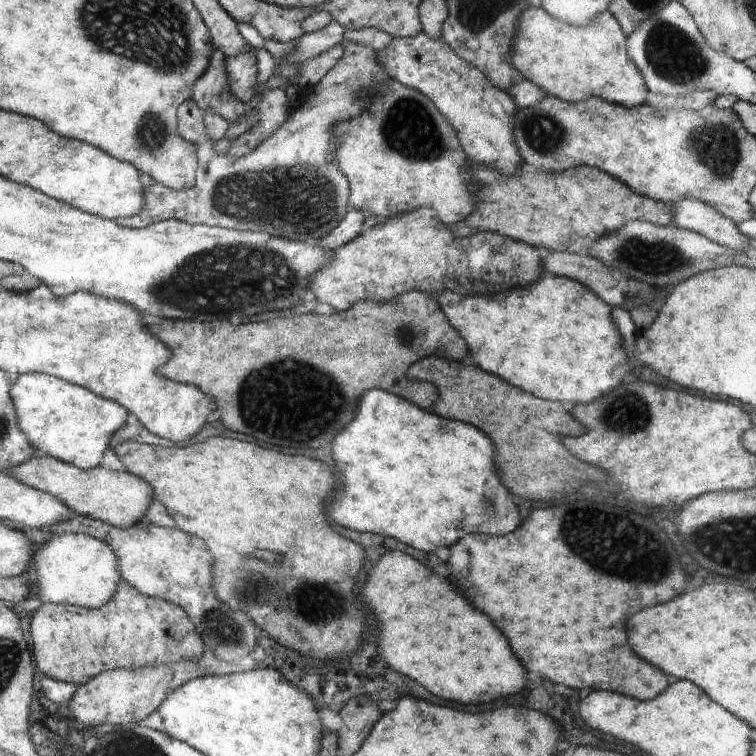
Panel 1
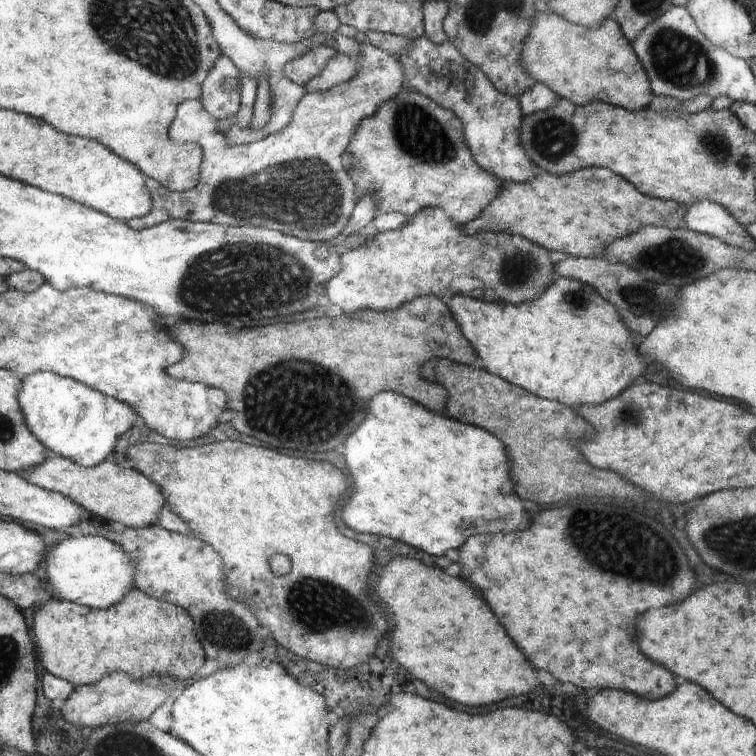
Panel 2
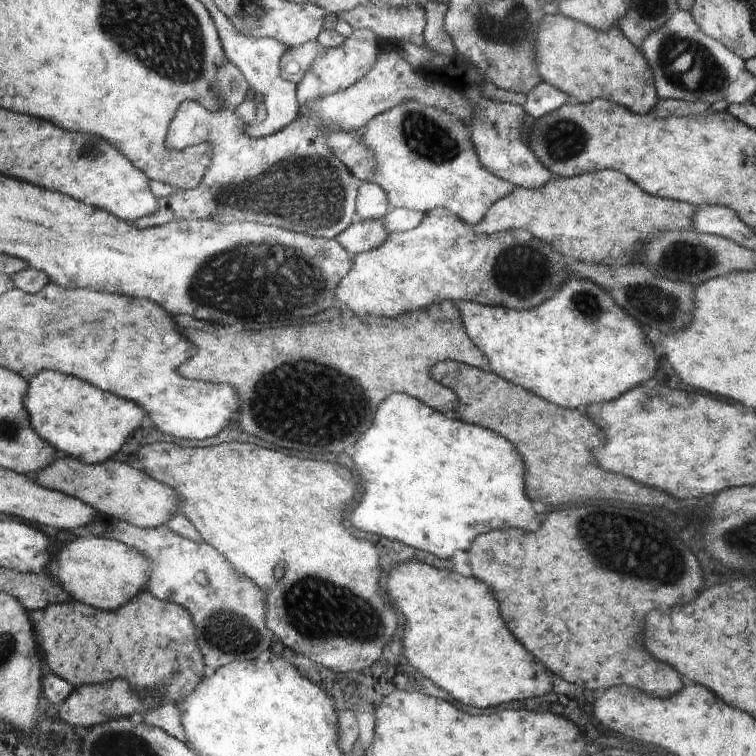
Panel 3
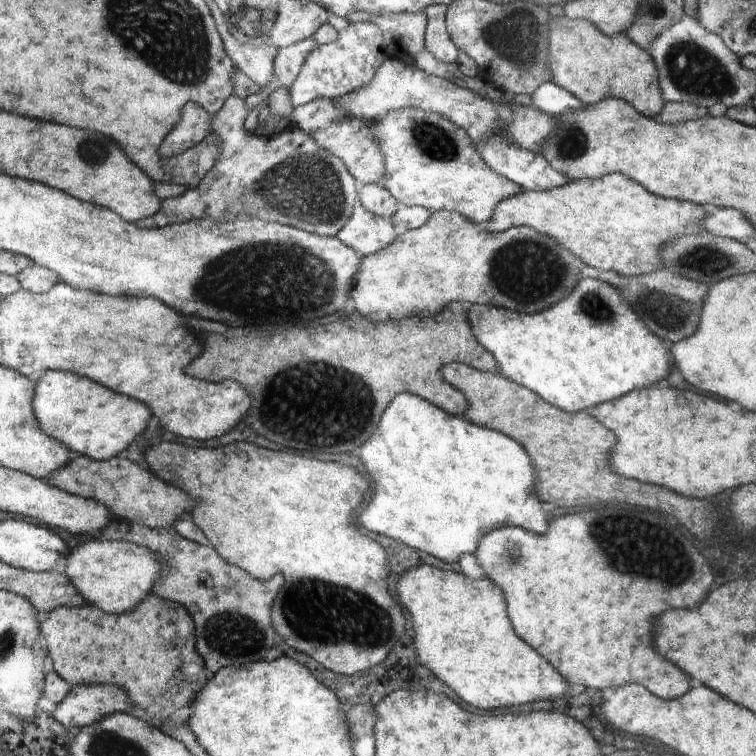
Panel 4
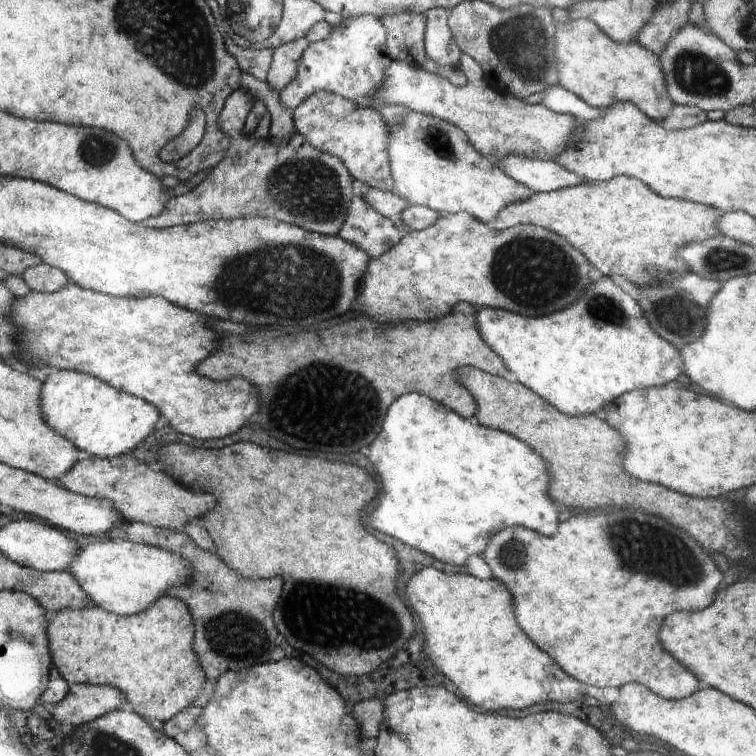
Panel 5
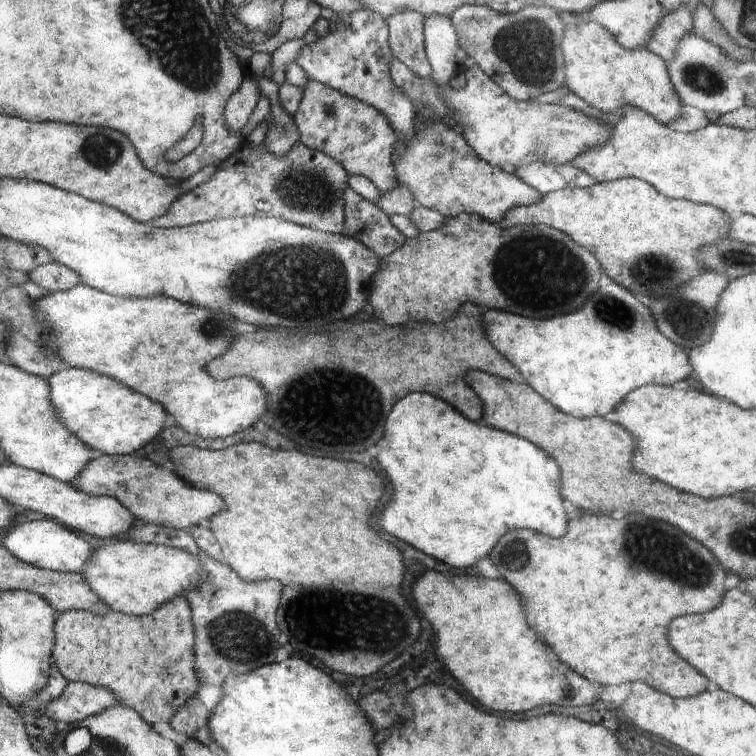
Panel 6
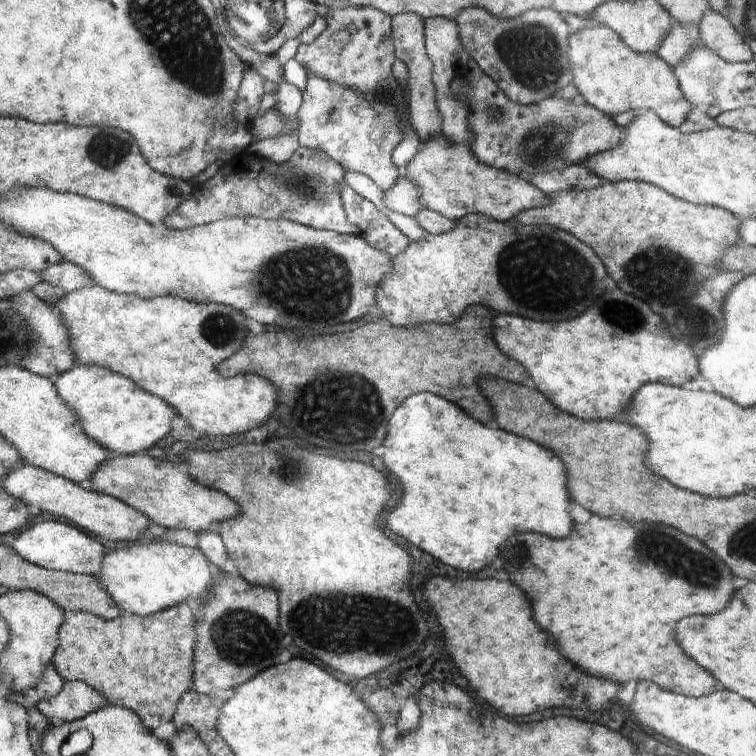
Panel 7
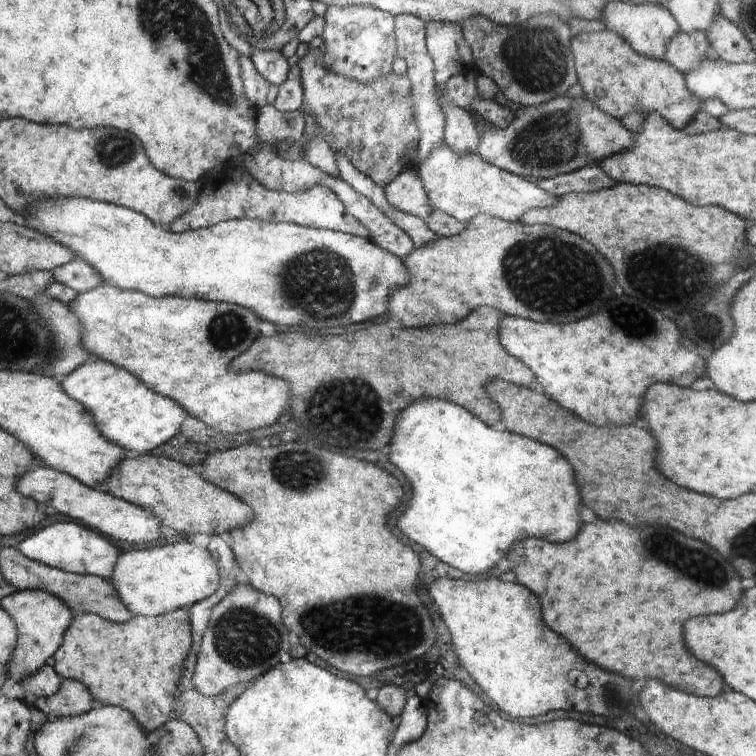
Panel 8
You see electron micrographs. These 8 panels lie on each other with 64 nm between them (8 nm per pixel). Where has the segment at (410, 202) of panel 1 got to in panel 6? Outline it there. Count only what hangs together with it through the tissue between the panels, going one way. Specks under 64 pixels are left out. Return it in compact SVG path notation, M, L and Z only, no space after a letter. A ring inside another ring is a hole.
M416 115L414 119L416 129L414 142L410 144L408 150L402 152L402 160L398 160L393 166L398 187L408 186L418 204L436 210L446 218L456 218L460 214L470 213L478 214L480 218L487 219L490 222L500 223L508 210L519 206L532 206L532 204L538 204L542 200L541 192L522 182L514 172L484 162L484 159L480 158L475 150L472 150L464 133L460 132L455 126L446 124L442 122L441 118L435 117L426 124L420 124L419 127L417 121L418 117Z

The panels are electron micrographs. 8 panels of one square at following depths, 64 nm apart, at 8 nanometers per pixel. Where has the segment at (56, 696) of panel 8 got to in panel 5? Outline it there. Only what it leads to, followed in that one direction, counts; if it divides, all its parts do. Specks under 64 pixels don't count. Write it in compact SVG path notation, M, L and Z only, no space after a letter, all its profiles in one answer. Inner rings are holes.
M72 683L68 694L54 704L52 716L59 724L68 724L76 729L112 710L125 707L127 700L116 687Z

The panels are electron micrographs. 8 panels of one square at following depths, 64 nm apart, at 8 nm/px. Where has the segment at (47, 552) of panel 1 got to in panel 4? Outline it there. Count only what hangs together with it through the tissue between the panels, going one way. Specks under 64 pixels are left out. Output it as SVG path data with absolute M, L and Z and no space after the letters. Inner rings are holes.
M96 536L77 545L68 554L68 566L64 572L76 590L84 596L86 604L108 610L108 614L124 614L154 594L156 586L160 586L160 582L166 578L168 570L168 560L144 546Z

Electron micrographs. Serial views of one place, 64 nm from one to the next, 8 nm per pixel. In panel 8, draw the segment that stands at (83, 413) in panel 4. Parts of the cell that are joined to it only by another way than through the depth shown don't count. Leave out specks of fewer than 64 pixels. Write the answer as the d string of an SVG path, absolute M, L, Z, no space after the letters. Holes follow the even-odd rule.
M102 360L82 364L63 377L60 386L70 398L86 408L96 424L96 430L104 438L124 448L129 454L150 453L152 448L166 443L178 432L178 426L186 418L186 410L182 410L184 406L178 406L172 402L172 398L154 394L126 370L120 370Z

